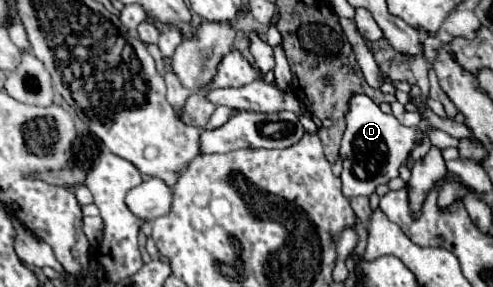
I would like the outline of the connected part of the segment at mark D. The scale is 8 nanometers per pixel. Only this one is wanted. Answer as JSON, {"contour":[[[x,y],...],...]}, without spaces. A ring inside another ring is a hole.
{"contour":[[[353,93],[349,97],[349,111],[345,113],[345,133],[341,139],[341,161],[343,161],[343,195],[357,197],[357,195],[371,195],[377,185],[389,183],[393,177],[399,175],[401,163],[409,159],[415,143],[423,139],[419,127],[405,127],[393,115],[387,115],[379,109],[379,105],[363,95]]]}

